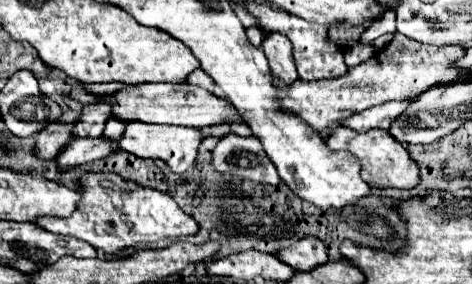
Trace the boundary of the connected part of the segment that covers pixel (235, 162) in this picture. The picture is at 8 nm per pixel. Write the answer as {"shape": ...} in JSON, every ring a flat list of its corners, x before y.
{"shape":[[221,137,213,151,213,165,221,173,233,173,259,183,279,185,277,169,255,137]]}

